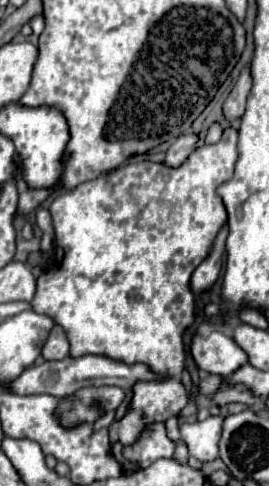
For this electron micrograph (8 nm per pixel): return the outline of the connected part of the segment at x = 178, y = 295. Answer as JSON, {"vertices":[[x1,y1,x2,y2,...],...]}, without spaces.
{"vertices":[[227,127,219,143,197,147,177,169,169,169,153,161,127,163,111,173,99,175,95,181,63,191,49,205,55,227,57,267,47,275,47,279,37,279,37,293,31,301,33,311,51,317,65,329,71,345,71,357,87,353,105,355,129,365,145,363,151,371,163,375,163,381,141,381,133,387,131,409,121,421,115,421,109,427,111,441,131,445,137,441,147,423,167,421,169,417,179,415,179,411,187,405,181,381,185,361,181,335,193,323,195,311,195,297,189,281,195,267,209,255,217,231,227,221,227,211,217,187,233,177,235,161,237,131]]}

